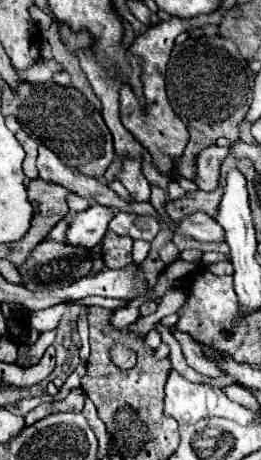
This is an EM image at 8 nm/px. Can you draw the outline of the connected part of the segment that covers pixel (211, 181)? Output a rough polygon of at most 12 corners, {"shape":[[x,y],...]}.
{"shape":[[208,147],[196,159],[196,185],[214,191],[226,147]]}

